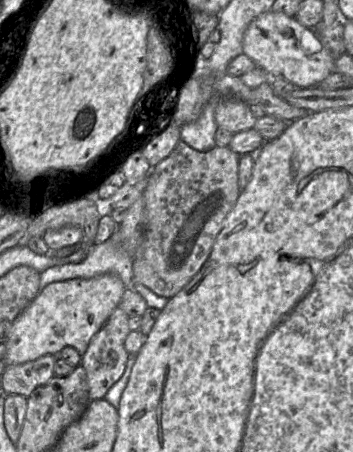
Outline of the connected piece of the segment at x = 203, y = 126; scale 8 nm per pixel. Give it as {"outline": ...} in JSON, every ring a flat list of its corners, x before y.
{"outline":[[217,97,209,100,195,121,180,127,180,140,200,152,216,147,215,132,218,128,214,117,216,103]]}

